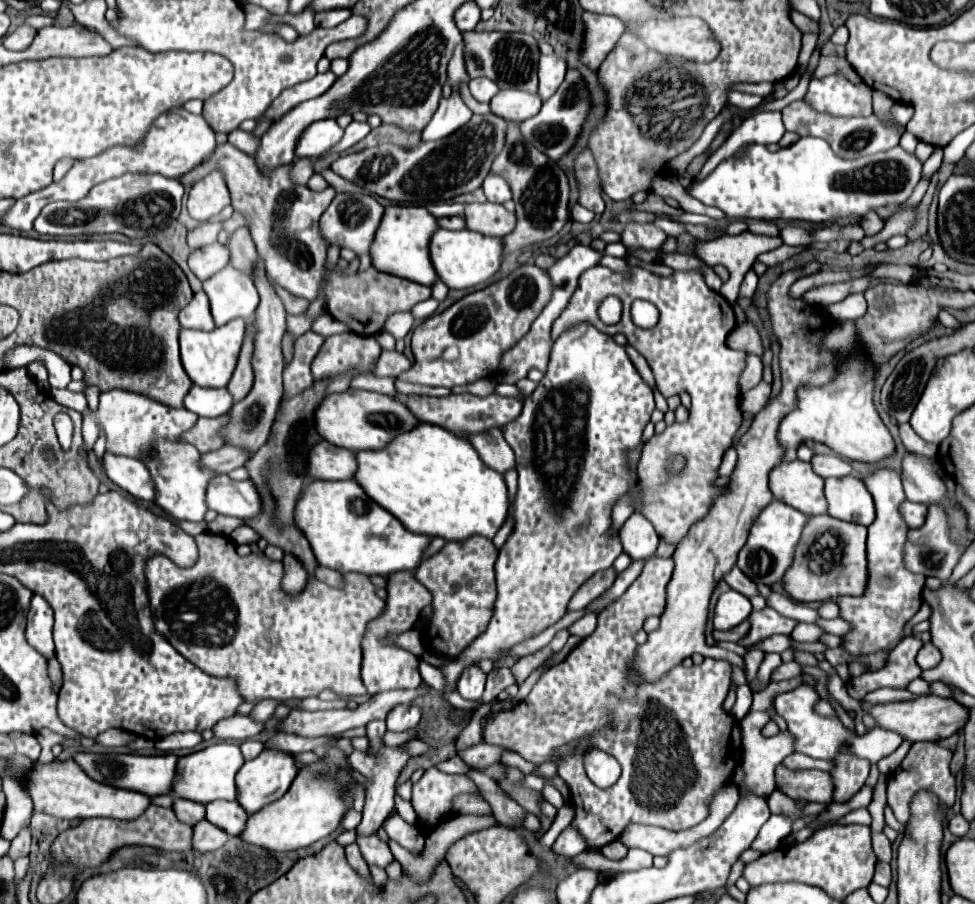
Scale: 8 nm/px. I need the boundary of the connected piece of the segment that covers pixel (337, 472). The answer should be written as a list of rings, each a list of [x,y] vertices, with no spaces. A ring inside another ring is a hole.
[[[326,440],[310,450],[308,474],[320,480],[352,480],[356,476],[356,454],[346,448],[336,448]]]

